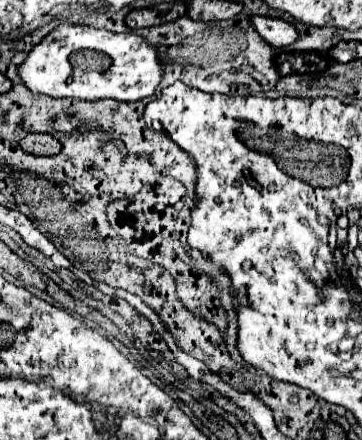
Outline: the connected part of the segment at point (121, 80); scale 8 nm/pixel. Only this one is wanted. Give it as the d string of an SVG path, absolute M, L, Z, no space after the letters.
M60 24L32 48L18 72L32 92L52 98L114 98L128 102L152 96L162 80L164 68L166 62L160 58L160 46L148 44L136 32L114 34L90 26Z

